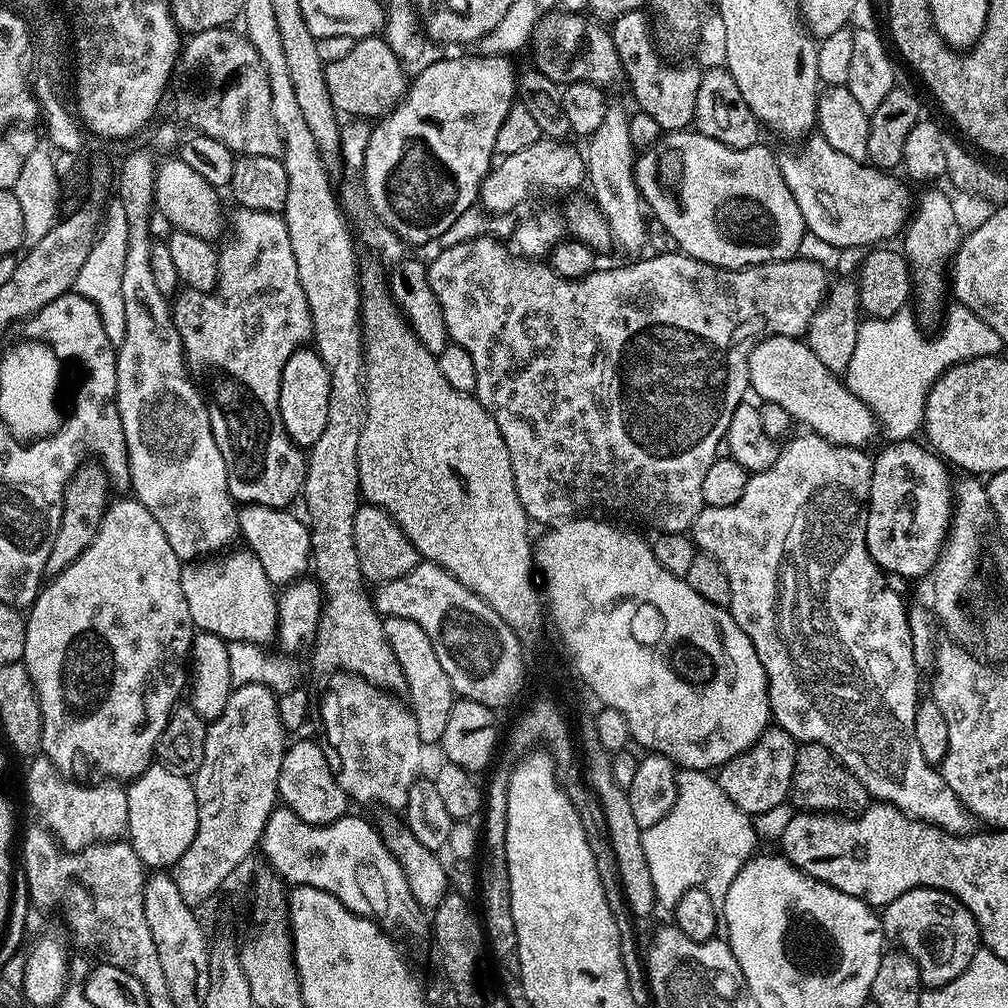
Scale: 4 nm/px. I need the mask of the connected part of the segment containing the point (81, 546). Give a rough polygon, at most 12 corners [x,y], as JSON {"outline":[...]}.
{"outline":[[85,459],[64,487],[64,509],[45,577],[62,574],[88,549],[110,481]]}

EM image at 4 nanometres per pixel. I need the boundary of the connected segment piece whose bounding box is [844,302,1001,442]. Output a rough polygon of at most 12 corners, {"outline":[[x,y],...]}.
{"outline":[[911,307],[861,323],[845,383],[890,442],[921,431],[945,371],[1001,355],[974,310],[937,336]]}

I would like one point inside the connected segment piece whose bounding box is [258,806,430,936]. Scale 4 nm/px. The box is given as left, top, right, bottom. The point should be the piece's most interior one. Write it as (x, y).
(356, 867)

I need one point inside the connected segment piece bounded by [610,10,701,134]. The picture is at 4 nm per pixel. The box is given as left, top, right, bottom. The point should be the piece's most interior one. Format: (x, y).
(667, 92)

